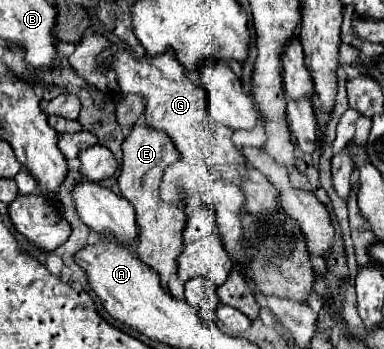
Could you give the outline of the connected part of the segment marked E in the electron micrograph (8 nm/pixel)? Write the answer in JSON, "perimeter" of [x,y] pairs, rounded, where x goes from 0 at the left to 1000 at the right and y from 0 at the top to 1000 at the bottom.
{"perimeter":[[[362,352],[352,358],[331,398],[320,404],[320,479],[315,501],[305,513],[305,530],[315,542],[315,559],[352,593],[357,645],[362,645],[362,691],[357,691],[357,731],[372,754],[393,759],[419,788],[419,817],[435,828],[440,788],[461,777],[461,731],[477,719],[477,656],[487,639],[487,616],[471,599],[471,582],[430,582],[414,564],[414,530],[424,484],[440,467],[466,461],[466,438],[445,404],[440,387],[388,370],[383,358]]]}

